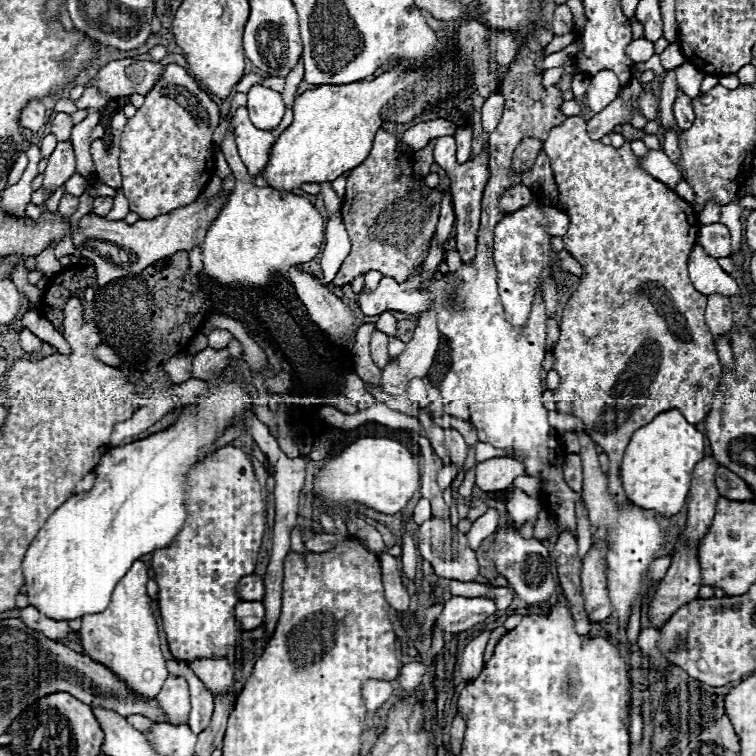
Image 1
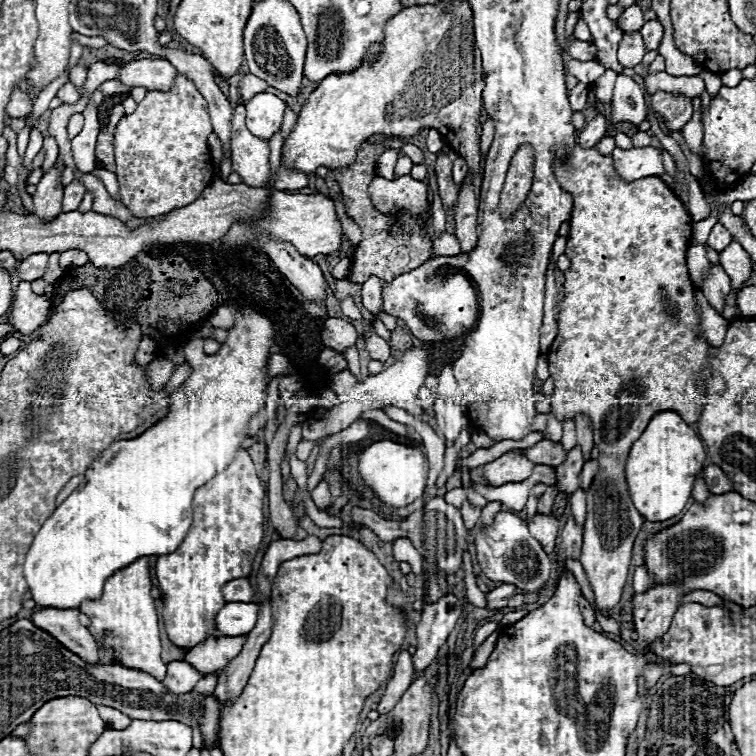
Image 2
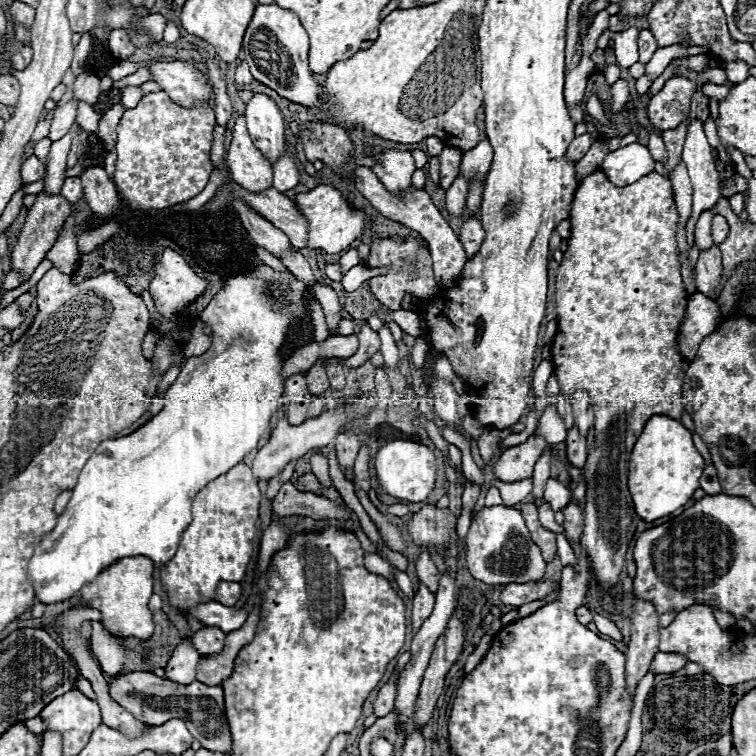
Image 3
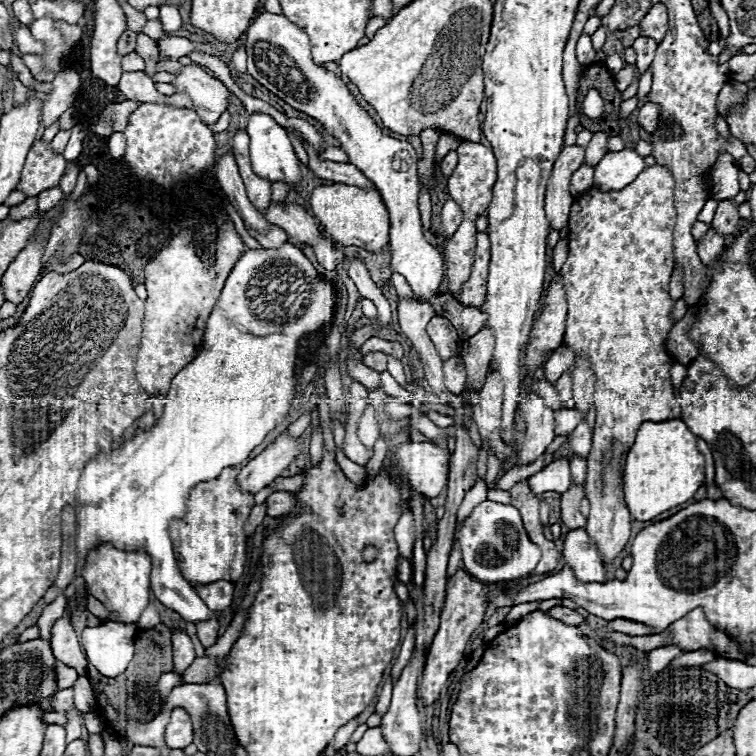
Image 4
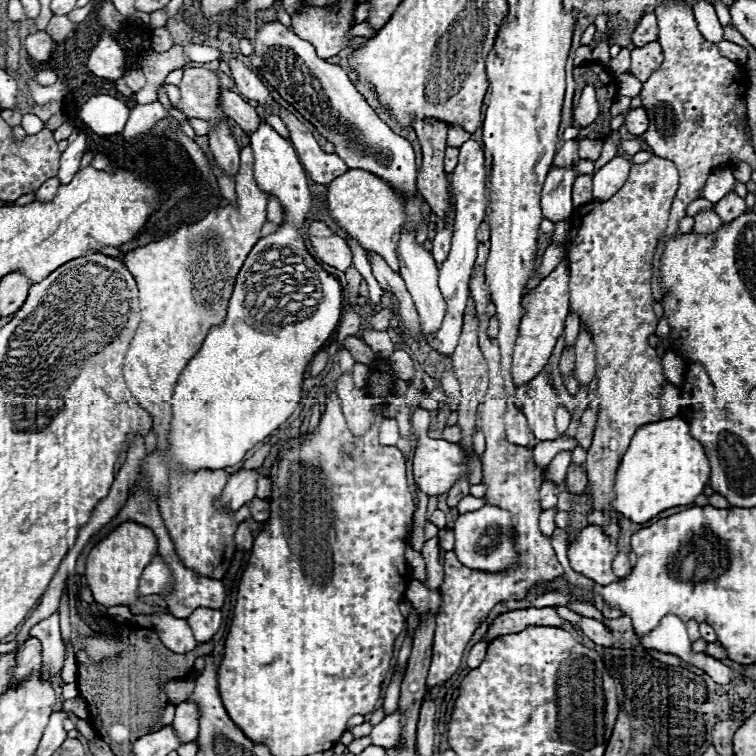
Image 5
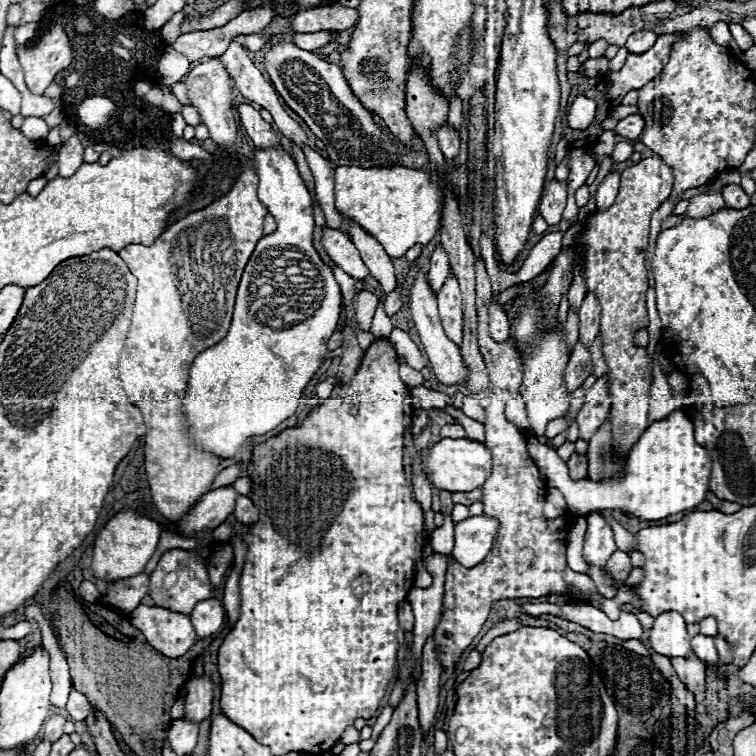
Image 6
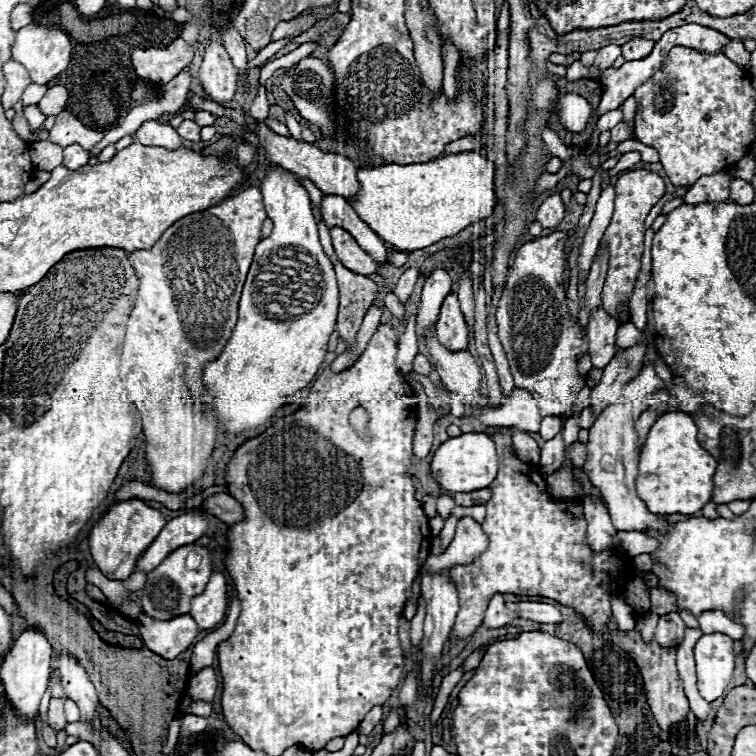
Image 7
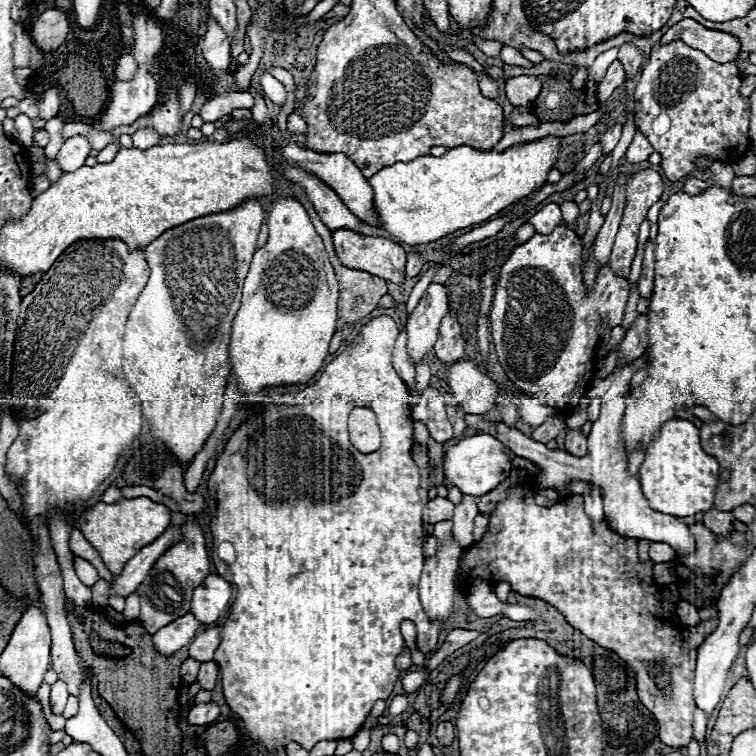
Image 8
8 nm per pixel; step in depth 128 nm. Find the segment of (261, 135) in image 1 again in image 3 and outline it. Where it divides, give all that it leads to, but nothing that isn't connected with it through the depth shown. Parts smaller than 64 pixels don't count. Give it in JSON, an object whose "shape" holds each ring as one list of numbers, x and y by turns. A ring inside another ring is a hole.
{"shape":[[244,116,236,120,226,166,230,168,232,180,250,192,262,192,272,186,272,164,264,160,264,154,248,136]]}

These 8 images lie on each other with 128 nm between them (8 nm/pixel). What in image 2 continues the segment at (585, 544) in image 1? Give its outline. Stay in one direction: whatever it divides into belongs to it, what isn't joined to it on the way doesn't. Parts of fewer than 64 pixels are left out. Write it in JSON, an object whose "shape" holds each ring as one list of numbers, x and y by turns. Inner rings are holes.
{"shape":[[576,490,570,494,570,512,574,516,574,520,582,526,586,520,586,492,584,490]]}

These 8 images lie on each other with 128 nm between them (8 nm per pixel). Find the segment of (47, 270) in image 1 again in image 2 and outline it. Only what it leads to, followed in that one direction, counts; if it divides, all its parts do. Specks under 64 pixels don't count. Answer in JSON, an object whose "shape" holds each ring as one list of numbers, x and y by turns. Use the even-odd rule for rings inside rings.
{"shape":[[32,254,28,256,26,260,20,262,18,266,18,276,20,280,26,280,26,282,34,282,36,278,42,278,44,272,48,268,48,254]]}

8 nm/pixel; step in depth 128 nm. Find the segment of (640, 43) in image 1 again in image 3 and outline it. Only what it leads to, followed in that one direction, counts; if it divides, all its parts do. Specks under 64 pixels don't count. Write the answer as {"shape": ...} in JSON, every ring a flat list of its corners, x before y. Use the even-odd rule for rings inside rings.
{"shape":[[628,28,614,34,614,54,620,68,630,68,634,62,638,62,638,28]]}

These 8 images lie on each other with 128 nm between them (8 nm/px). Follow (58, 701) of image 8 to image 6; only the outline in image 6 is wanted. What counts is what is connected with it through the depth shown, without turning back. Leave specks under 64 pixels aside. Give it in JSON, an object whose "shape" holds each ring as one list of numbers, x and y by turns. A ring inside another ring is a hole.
{"shape":[[52,714,46,724,44,724,44,740,48,740,50,744,54,744,62,734,64,734,64,722,66,718,60,714]]}

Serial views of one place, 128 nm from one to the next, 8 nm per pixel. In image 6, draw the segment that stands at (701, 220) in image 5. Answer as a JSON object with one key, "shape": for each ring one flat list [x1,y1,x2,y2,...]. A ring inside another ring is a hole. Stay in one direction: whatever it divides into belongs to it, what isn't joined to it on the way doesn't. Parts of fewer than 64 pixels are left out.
{"shape":[[708,192,708,194,700,194,696,198,690,198,690,206,688,206,688,216,692,218,704,218,704,216,712,216,718,210,724,208,724,200,720,192]]}

